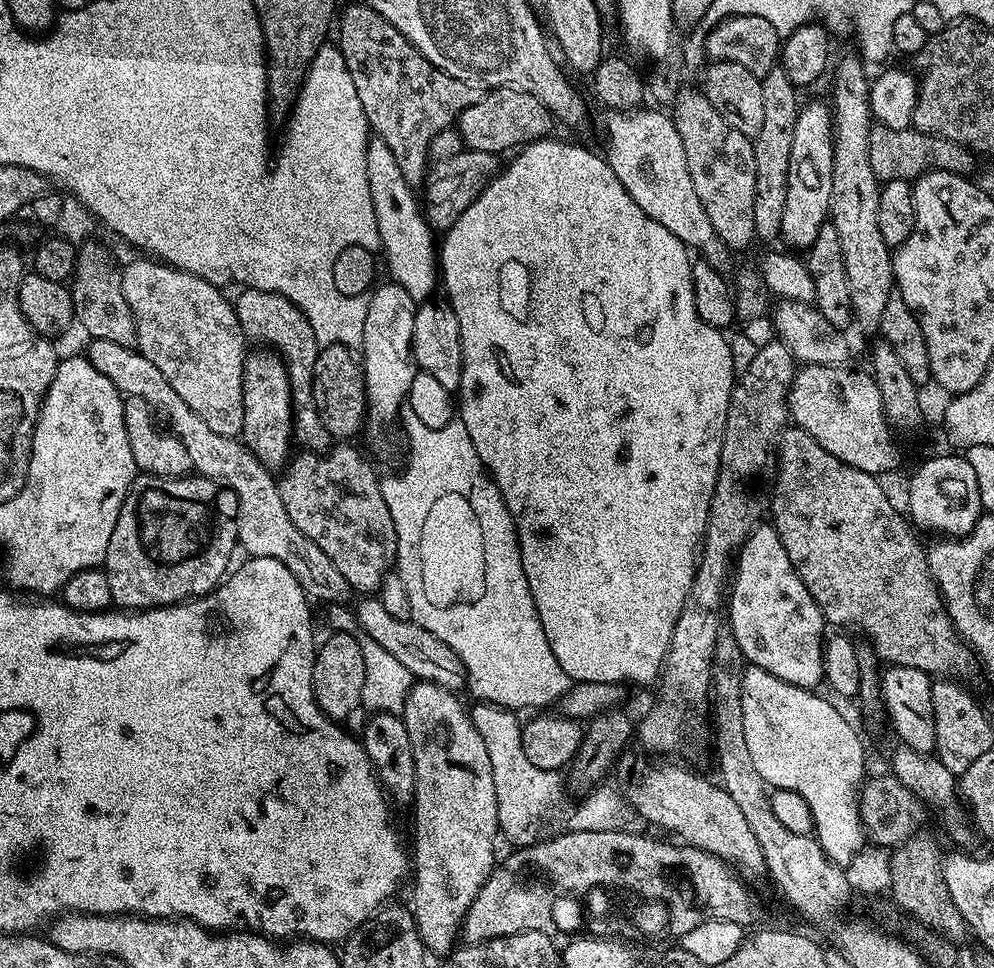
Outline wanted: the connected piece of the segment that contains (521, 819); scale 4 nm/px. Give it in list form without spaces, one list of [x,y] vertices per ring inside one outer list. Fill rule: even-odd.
[[[476,702],[469,709],[469,716],[474,722],[474,728],[482,737],[482,742],[486,745],[486,754],[489,755],[490,768],[494,781],[495,798],[498,803],[498,820],[503,843],[504,840],[511,849],[526,848],[538,845],[542,842],[548,842],[554,837],[565,833],[578,831],[626,831],[628,833],[643,834],[649,831],[648,820],[642,818],[625,800],[623,793],[608,782],[598,784],[588,800],[586,807],[580,808],[572,806],[564,782],[558,770],[548,771],[545,768],[538,767],[526,756],[524,743],[521,740],[522,724],[515,711],[508,708],[490,704],[489,702]]]

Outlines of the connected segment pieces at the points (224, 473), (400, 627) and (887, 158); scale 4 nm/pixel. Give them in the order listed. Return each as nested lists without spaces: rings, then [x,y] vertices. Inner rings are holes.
[[[92,340],[89,345],[86,355],[94,370],[98,370],[98,374],[106,374],[106,378],[110,378],[110,382],[114,382],[125,397],[142,398],[142,402],[146,402],[159,419],[161,416],[169,424],[167,427],[171,435],[180,439],[186,454],[190,454],[192,468],[199,475],[234,490],[238,498],[236,535],[241,549],[244,548],[249,557],[278,559],[309,597],[332,602],[330,604],[345,603],[352,589],[330,558],[291,521],[282,503],[277,477],[260,463],[257,456],[237,437],[217,434],[207,422],[202,422],[202,418],[198,418],[198,414],[182,402],[178,390],[170,386],[166,374],[162,374],[162,370],[158,370],[158,366],[154,366],[154,362],[136,348],[118,346],[118,342],[105,340]]]
[[[379,598],[361,600],[364,601],[354,608],[354,619],[359,631],[364,631],[362,633],[365,637],[378,643],[387,653],[394,654],[394,657],[406,666],[406,670],[413,678],[417,681],[429,680],[455,693],[459,693],[465,687],[466,675],[463,663],[450,646],[436,638],[429,630],[413,623],[411,619],[403,621],[394,618],[386,611]]]
[[[876,126],[871,129],[869,142],[870,166],[880,182],[885,180],[911,180],[923,176],[925,172],[971,173],[973,153],[958,144],[942,140],[938,136],[928,136],[915,128],[886,128]]]

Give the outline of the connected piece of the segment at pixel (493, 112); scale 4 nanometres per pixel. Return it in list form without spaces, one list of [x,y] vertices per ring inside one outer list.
[[[494,88],[485,91],[484,97],[474,106],[462,110],[458,121],[458,133],[465,149],[488,151],[495,154],[511,153],[525,144],[545,139],[554,125],[552,111],[534,94],[520,92],[517,88]]]

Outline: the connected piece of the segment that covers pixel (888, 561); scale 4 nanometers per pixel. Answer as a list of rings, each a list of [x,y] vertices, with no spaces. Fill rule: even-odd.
[[[795,426],[785,427],[780,433],[778,460],[779,456],[780,473],[772,488],[771,519],[782,546],[786,546],[786,554],[790,554],[794,570],[802,578],[806,590],[810,590],[825,621],[829,625],[857,628],[885,665],[914,666],[936,678],[949,674],[964,678],[960,676],[967,674],[972,660],[974,664],[974,653],[960,637],[944,608],[944,599],[928,569],[925,545],[920,545],[913,525],[896,513],[891,498],[879,484],[881,481],[854,466],[846,466],[846,462],[834,458],[834,454],[822,450],[806,430]]]

